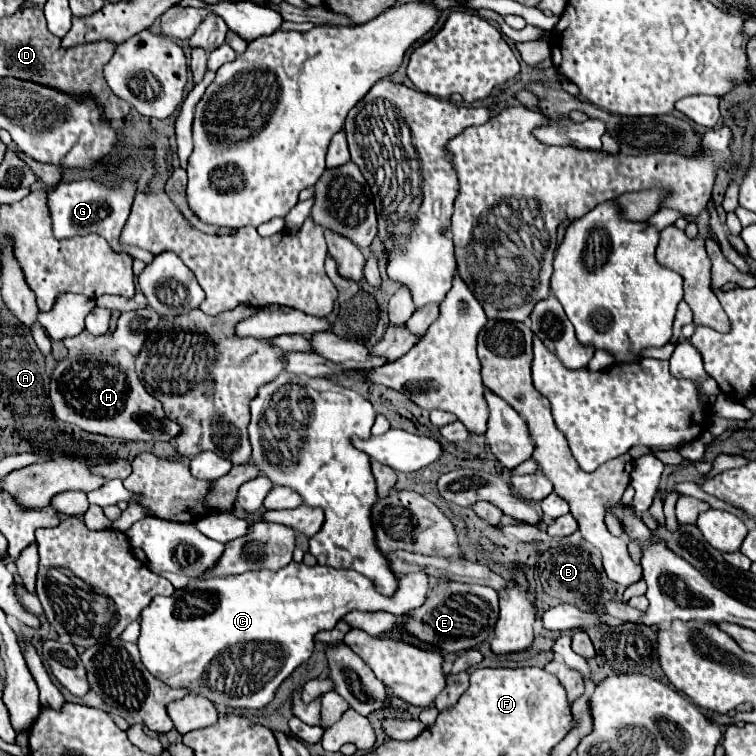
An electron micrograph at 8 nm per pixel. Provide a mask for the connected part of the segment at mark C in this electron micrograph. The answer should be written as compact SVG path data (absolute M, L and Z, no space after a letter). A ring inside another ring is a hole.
M290 563L280 571L246 571L244 575L230 575L224 579L196 579L188 587L176 591L170 597L158 595L148 609L142 611L142 633L138 639L142 663L146 669L168 683L170 687L190 687L192 693L204 695L224 707L260 709L268 705L280 687L280 683L314 651L314 637L318 631L336 627L336 623L350 611L388 611L402 615L410 609L418 609L426 601L428 575L426 571L396 575L398 589L392 597L376 591L368 577L356 571L334 569L326 565L308 567L304 563Z

